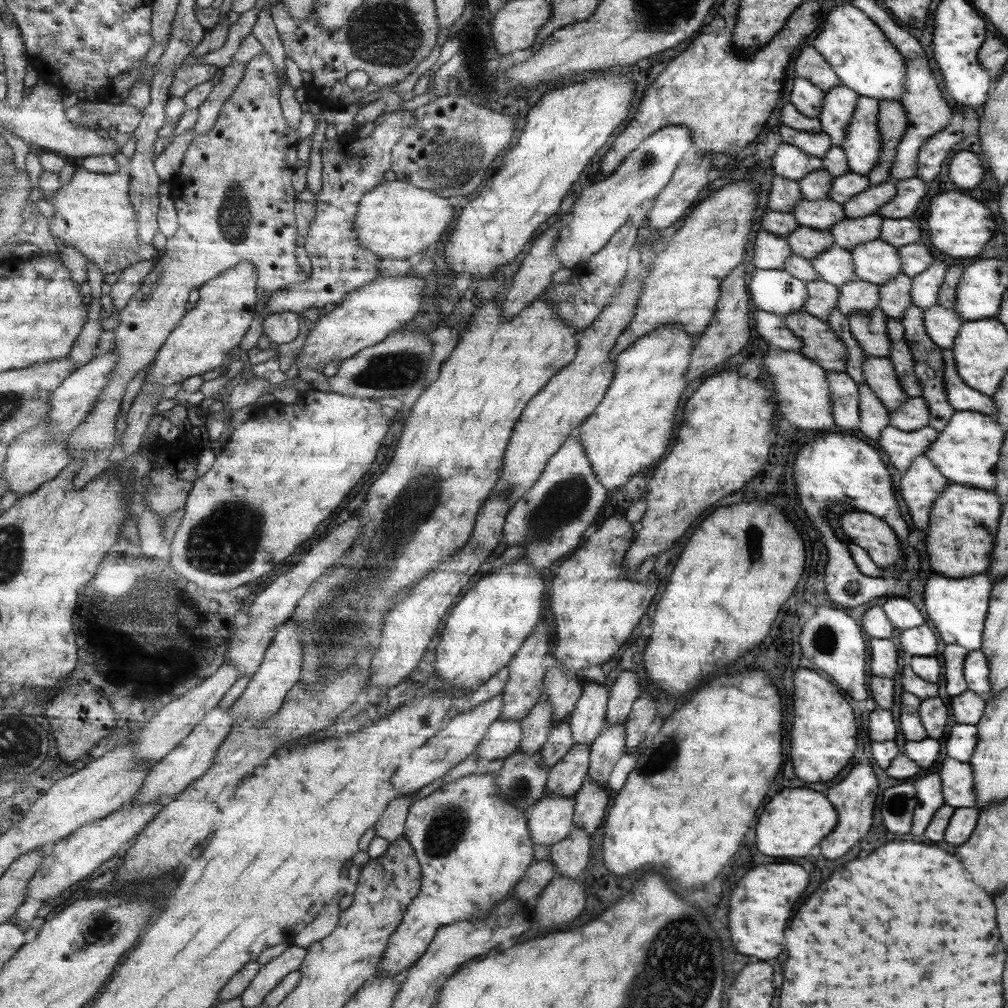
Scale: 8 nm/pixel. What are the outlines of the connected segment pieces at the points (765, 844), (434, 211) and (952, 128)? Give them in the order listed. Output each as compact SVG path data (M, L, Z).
M785 788L771 798L763 808L761 818L757 818L757 850L765 856L807 856L813 846L817 846L837 824L837 812L821 794L807 788Z
M394 179L384 180L364 196L356 216L356 229L362 245L375 251L379 258L407 259L427 246L433 247L451 220L453 210L445 197Z
M962 114L953 115L949 119L949 125L929 137L926 144L920 149L916 176L924 183L931 182L941 172L941 168L947 160L947 154L953 150L955 144L959 144L963 140L965 134Z

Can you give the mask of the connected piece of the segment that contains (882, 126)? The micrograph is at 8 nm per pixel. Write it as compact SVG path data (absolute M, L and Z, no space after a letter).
M879 100L877 111L877 129L880 136L880 155L876 165L866 176L871 185L894 182L890 180L890 168L896 156L898 144L904 138L908 119L904 117L904 108L899 101Z

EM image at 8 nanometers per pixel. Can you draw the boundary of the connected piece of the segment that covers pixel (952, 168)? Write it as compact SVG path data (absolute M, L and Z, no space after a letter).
M958 151L949 160L948 176L951 182L959 189L965 189L967 192L977 188L986 169L981 165L982 159L977 157L971 151Z

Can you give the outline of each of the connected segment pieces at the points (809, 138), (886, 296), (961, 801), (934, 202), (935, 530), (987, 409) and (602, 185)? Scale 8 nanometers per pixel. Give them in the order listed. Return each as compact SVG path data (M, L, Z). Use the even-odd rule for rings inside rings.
M783 125L779 127L779 132L782 142L797 147L807 156L821 159L831 147L828 134L823 132L803 132Z
M903 272L887 284L880 286L879 308L886 317L899 321L904 315L904 310L912 304L910 295L912 278Z
M945 758L939 772L942 780L944 804L951 808L973 808L976 806L974 772L969 763Z
M944 192L935 194L931 199L927 216L928 246L933 246L951 258L972 258L977 256L985 242L993 238L997 232L997 222L982 202L977 202L963 192Z
M947 485L944 492L933 501L928 528L925 530L926 552L931 570L947 578L987 574L1003 506L993 491Z
M942 349L944 362L943 384L947 402L954 411L977 412L993 417L996 406L990 396L981 394L964 383L956 369L951 349Z
M665 126L656 130L645 141L641 141L641 144L635 150L632 150L625 157L624 162L617 167L617 172L614 170L613 176L583 189L583 192L579 193L577 202L573 203L573 206L567 212L572 216L571 221L566 226L559 227L558 241L552 250L559 259L559 264L561 264L559 268L572 269L595 254L628 221L631 208L639 206L643 200L659 194L665 188L677 165L680 164L683 154L690 149L694 149L694 144L689 129L683 128L683 126Z

